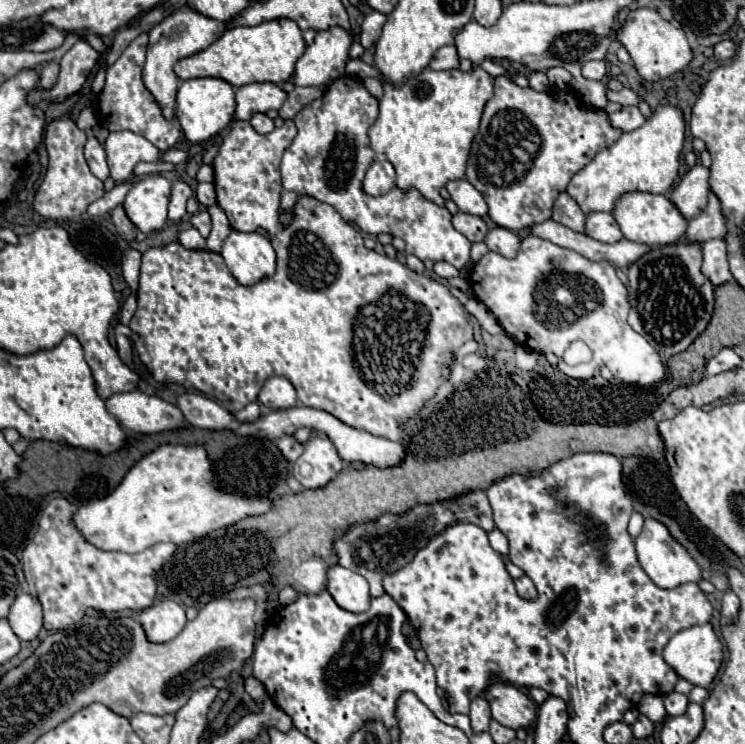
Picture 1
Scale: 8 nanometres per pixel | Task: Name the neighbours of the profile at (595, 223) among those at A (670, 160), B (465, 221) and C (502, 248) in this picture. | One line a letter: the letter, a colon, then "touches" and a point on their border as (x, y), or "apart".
A: touches (599, 211)
B: apart
C: apart

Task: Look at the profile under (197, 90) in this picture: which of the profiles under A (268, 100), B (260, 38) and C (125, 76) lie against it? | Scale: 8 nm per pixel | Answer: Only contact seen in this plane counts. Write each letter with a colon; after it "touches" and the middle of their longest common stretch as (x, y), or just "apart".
A: touches (236, 103)
B: touches (211, 76)
C: touches (179, 129)

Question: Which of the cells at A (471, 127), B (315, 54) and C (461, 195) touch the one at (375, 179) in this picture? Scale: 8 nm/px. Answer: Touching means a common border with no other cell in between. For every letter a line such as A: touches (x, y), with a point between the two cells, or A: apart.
A: touches (392, 166)
B: apart
C: apart

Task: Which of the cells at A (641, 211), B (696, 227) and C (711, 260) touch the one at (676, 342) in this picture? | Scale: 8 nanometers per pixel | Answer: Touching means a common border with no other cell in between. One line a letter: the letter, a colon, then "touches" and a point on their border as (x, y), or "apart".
A: touches (666, 244)
B: touches (692, 241)
C: touches (701, 266)

